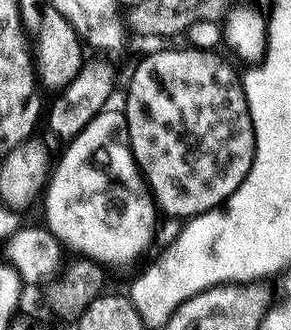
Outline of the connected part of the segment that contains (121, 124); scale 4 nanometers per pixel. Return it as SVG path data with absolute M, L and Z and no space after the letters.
M105 109L88 122L77 135L73 135L64 156L55 160L54 170L43 192L44 219L52 236L59 239L77 256L92 259L101 265L124 267L132 263L152 243L156 235L156 215L158 207L152 192L148 188L132 150L128 144L128 126L123 110Z

